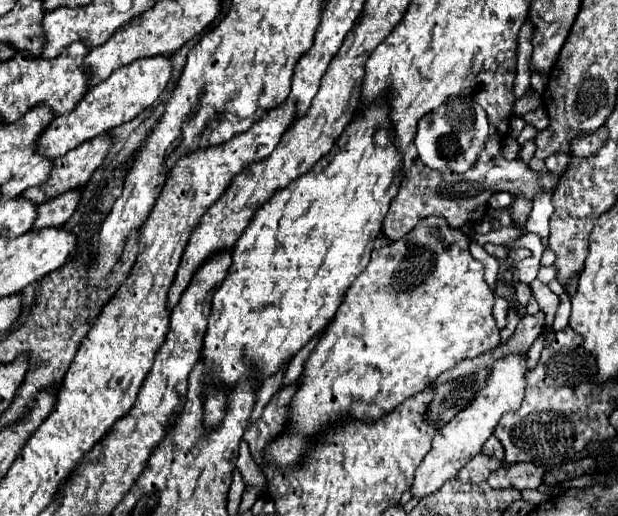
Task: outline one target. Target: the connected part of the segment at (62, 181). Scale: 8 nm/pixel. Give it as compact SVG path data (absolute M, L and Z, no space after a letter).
M100 135L100 139L88 139L76 147L76 151L68 151L68 155L54 161L54 169L50 179L40 187L32 187L24 191L24 197L34 203L44 203L56 195L62 195L70 189L84 187L92 173L102 165L108 149L112 147L112 135Z

